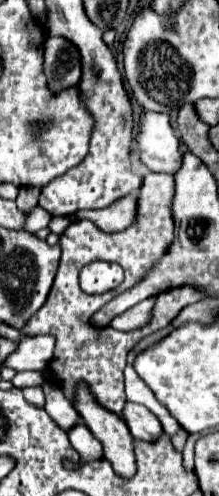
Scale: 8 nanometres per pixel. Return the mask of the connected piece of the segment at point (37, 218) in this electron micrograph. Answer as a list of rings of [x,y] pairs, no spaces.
[[[33,207],[33,209],[25,211],[25,223],[23,223],[21,231],[37,233],[39,229],[47,227],[49,219],[51,219],[51,217],[49,217],[49,213],[47,213],[47,211],[43,211],[43,209],[39,209],[39,207]]]

